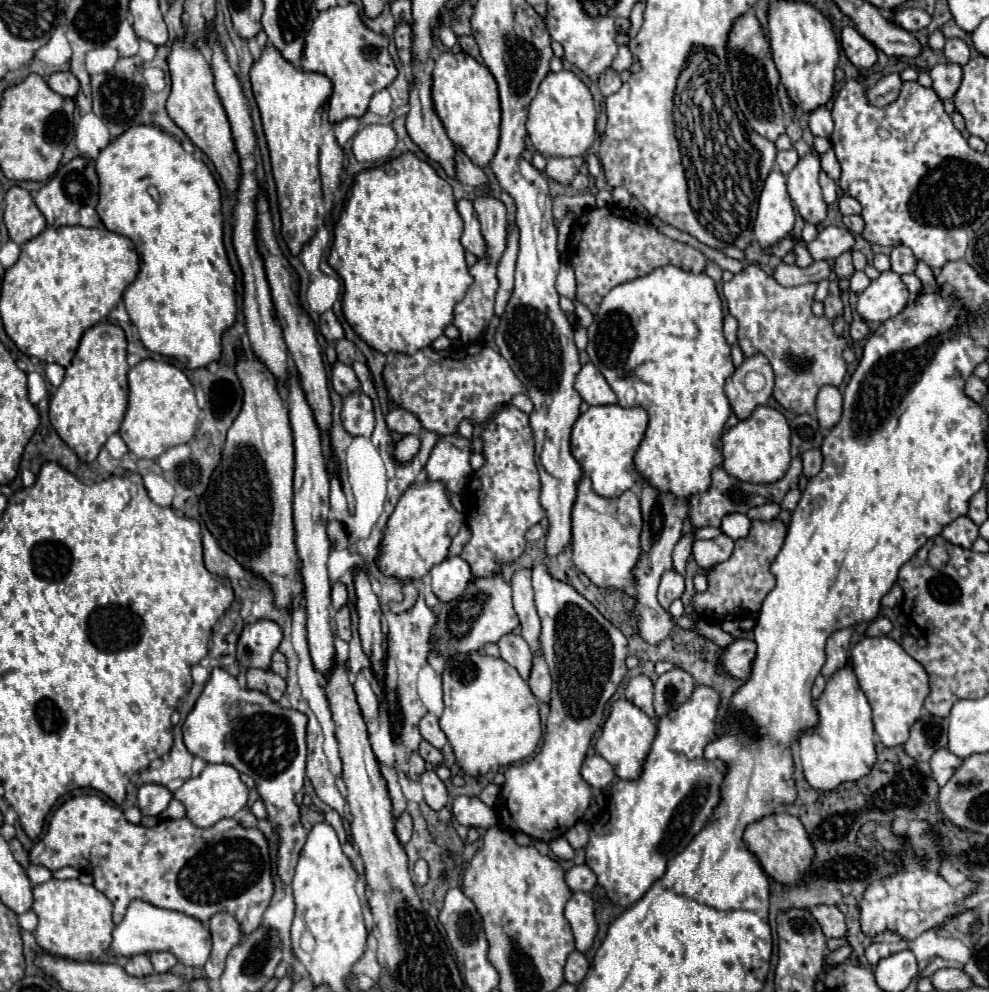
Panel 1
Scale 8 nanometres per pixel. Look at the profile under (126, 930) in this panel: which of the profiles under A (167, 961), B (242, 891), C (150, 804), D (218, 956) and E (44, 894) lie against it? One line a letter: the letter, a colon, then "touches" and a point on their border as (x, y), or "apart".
A: touches (166, 951)
B: touches (161, 907)
C: apart
D: touches (211, 946)
E: touches (111, 938)

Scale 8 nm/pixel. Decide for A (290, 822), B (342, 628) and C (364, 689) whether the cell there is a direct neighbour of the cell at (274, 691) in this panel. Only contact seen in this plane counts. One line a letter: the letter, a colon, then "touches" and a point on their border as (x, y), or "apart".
A: touches (264, 692)
B: apart
C: apart

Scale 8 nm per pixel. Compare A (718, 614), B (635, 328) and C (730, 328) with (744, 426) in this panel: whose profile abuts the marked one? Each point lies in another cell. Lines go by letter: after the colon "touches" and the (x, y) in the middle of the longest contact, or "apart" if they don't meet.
A: apart
B: touches (721, 447)
C: apart

